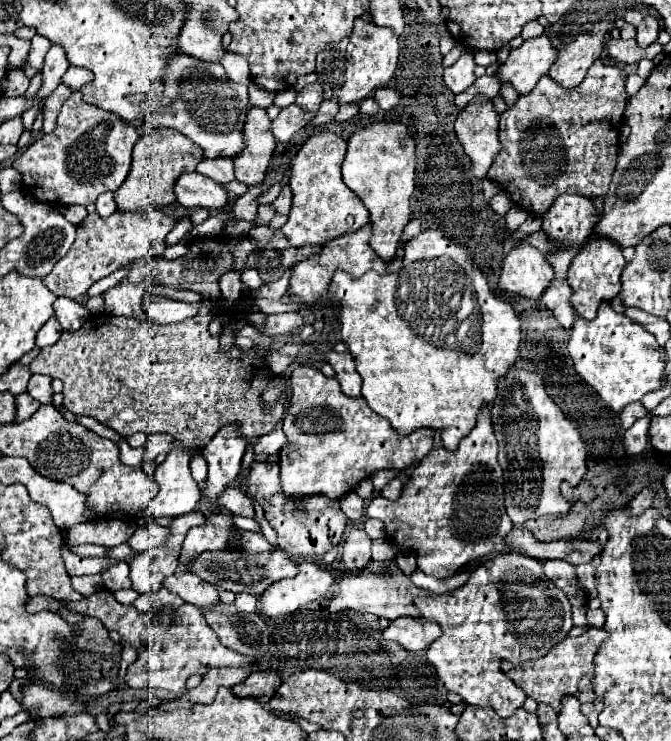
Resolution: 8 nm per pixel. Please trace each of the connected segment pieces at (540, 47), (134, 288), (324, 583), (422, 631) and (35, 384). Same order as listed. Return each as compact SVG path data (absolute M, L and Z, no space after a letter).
M548 35L526 39L522 47L512 49L508 59L496 71L496 79L500 83L510 83L518 95L530 93L538 79L548 73L554 57L558 55L546 37Z
M152 281L146 283L118 283L116 287L102 293L104 311L112 315L134 317L139 322L149 321L142 309L142 295L152 289Z
M304 561L298 565L298 575L292 579L282 579L266 589L260 599L260 609L268 617L278 617L294 613L304 603L326 597L334 583L334 575L320 567L318 563Z
M400 617L400 619L394 619L382 631L382 635L384 635L384 639L400 643L406 651L422 651L430 643L434 643L434 639L438 639L442 635L442 631L440 631L438 623L432 623L424 617L420 617L420 619Z
M32 375L30 383L28 383L28 393L42 405L50 405L52 395L54 395L52 377L50 375Z

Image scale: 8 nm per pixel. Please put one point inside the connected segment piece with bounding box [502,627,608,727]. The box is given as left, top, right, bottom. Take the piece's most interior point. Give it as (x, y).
(567, 670)

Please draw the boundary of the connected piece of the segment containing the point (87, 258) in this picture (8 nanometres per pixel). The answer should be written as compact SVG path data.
M148 209L132 215L116 211L108 219L102 219L98 213L90 213L78 225L78 235L68 255L54 265L52 273L44 279L44 283L56 297L76 299L84 295L96 281L122 269L134 259L160 255L166 249L166 235L174 229L174 225L176 219L162 213L160 209Z

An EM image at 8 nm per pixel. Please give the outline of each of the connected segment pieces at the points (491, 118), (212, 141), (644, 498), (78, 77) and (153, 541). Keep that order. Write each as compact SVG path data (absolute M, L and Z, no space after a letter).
M476 97L460 115L456 117L454 131L464 147L466 157L472 161L472 173L484 179L494 157L500 151L498 141L498 121L500 115L494 111L492 101Z
M182 53L174 55L166 69L164 85L166 95L172 97L174 103L172 109L164 109L164 113L156 113L150 119L156 127L170 127L180 131L204 151L206 159L232 159L246 147L242 129L248 111L248 87L230 81L222 65L204 63Z
M644 489L644 491L640 491L632 501L630 501L630 513L632 515L640 515L647 508L649 508L652 504L653 498L655 494L650 491L650 489Z
M70 65L66 75L62 77L62 83L66 83L72 91L82 89L82 85L88 83L88 81L90 81L90 71L86 67L72 67Z
M150 522L147 526L139 526L130 539L128 539L128 545L132 551L140 553L140 551L146 551L154 545L162 545L166 541L166 527L160 526L155 522Z

